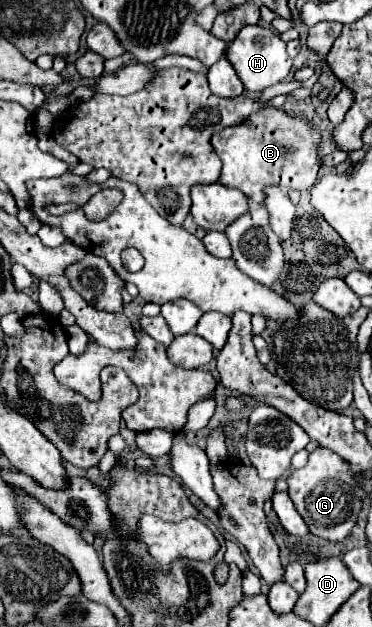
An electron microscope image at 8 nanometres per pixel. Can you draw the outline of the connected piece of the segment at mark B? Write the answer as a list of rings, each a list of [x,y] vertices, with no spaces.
[[[263,108],[255,114],[251,114],[241,124],[225,128],[225,130],[213,134],[213,138],[211,138],[211,144],[223,162],[219,182],[223,186],[241,190],[249,200],[253,200],[257,204],[263,202],[267,186],[283,186],[283,188],[299,190],[299,192],[309,190],[317,182],[317,174],[321,168],[319,142],[321,142],[321,134],[305,120],[303,114],[291,114],[281,108]]]

